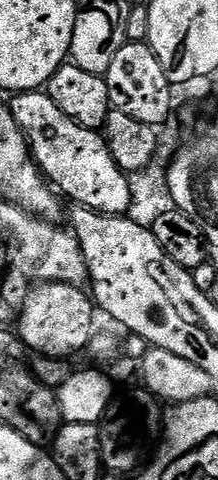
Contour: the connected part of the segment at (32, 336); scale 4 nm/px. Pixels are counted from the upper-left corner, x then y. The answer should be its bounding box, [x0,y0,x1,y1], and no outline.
[17,282,97,359]

